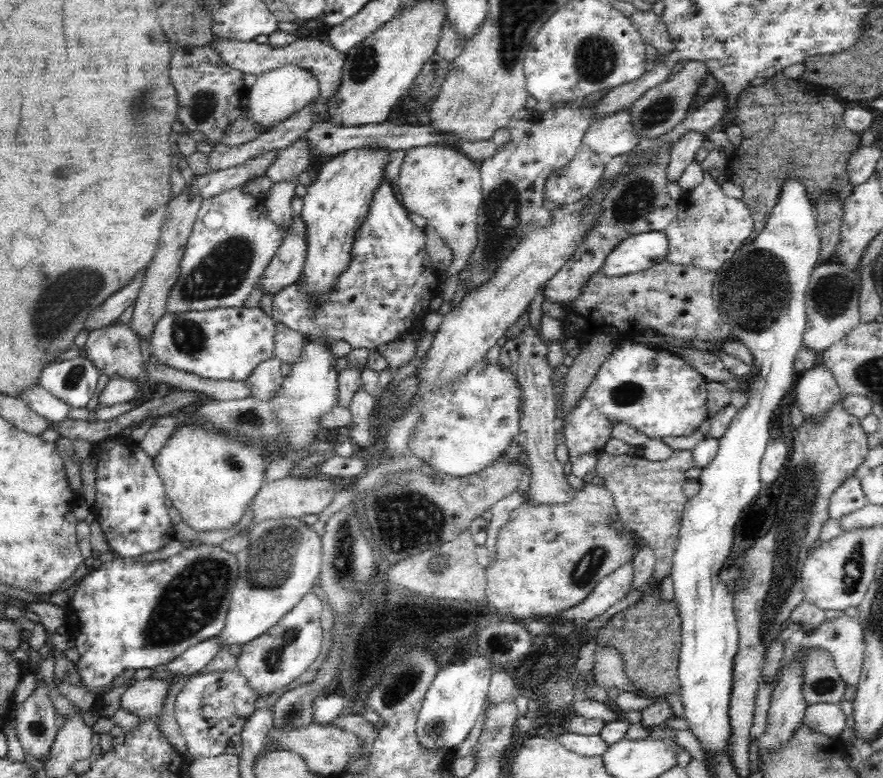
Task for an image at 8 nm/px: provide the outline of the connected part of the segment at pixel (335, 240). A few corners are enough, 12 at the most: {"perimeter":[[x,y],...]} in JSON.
{"perimeter":[[354,148],[307,186],[299,288],[323,303],[385,181],[391,150]]}

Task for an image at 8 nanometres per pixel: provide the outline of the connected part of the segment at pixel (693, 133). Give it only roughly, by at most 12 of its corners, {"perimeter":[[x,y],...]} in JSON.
{"perimeter":[[688,130],[672,150],[669,183],[682,176],[704,147],[706,134]]}

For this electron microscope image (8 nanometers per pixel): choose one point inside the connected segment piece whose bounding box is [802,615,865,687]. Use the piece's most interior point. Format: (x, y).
(843, 638)

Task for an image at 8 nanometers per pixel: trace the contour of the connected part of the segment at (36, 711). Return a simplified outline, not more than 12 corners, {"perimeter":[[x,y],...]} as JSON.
{"perimeter":[[25,645],[36,688],[14,717],[24,752],[46,760],[56,713],[43,680],[42,654]]}

